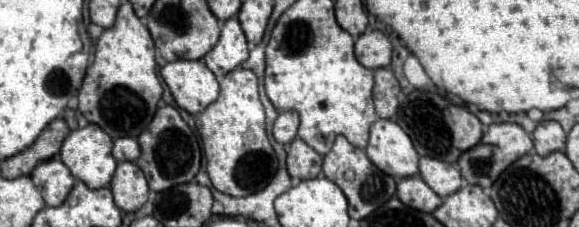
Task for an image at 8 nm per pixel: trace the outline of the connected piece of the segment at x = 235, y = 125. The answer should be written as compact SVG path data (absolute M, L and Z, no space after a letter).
M237 68L223 78L219 98L197 116L197 130L205 148L207 174L219 192L255 194L275 176L277 156L265 134L265 110L257 92L257 76L251 70Z

